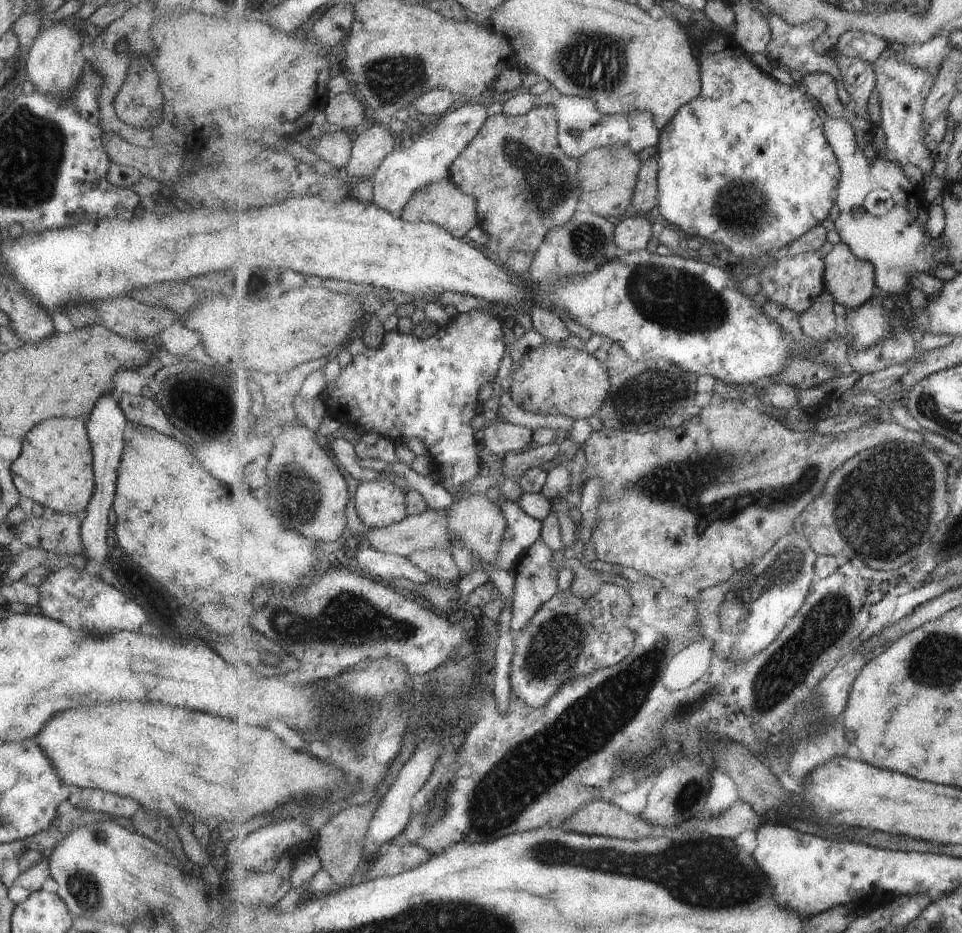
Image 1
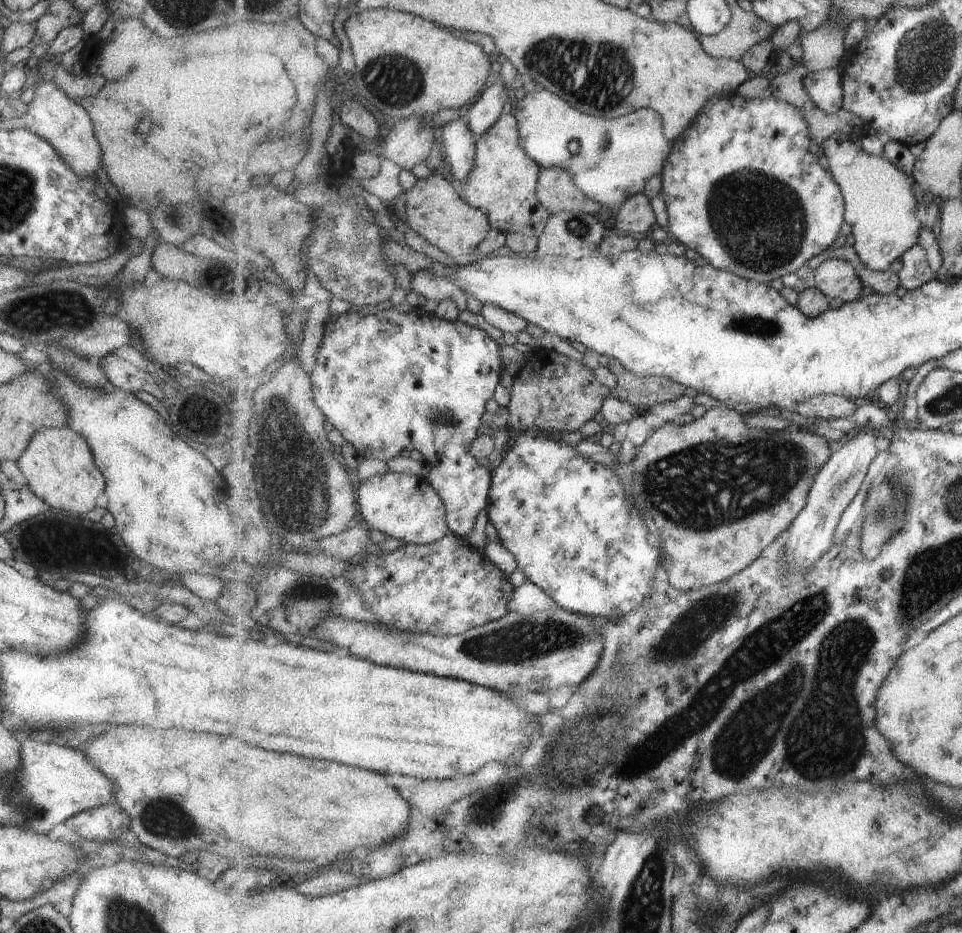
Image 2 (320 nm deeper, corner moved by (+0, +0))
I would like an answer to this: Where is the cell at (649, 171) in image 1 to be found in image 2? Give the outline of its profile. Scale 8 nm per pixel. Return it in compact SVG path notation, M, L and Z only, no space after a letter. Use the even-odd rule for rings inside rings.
M641 194L633 195L624 202L616 214L614 226L621 234L641 237L649 235L655 222L657 218L651 208L651 199Z

